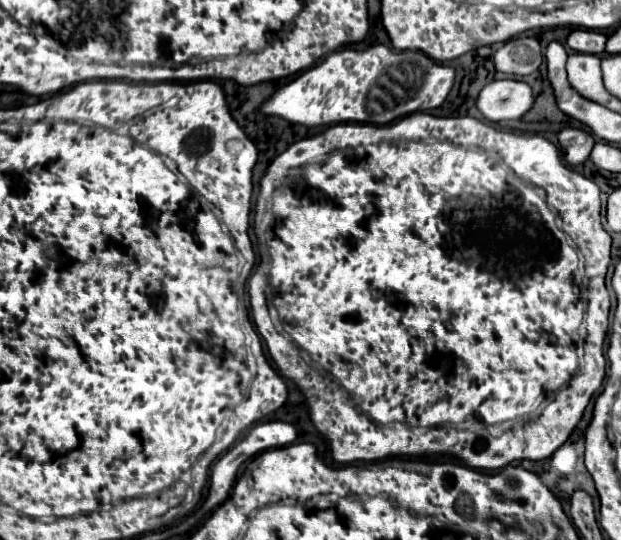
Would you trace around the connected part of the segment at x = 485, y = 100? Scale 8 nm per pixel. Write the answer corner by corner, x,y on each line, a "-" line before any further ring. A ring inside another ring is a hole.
493,80
477,98
477,108
491,122
521,120
533,104
535,96
531,86
519,80

